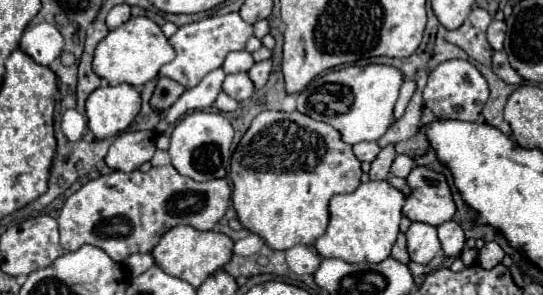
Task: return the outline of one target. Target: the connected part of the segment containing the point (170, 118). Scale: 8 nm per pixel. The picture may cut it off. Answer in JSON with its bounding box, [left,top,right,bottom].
[162,68,224,124]

